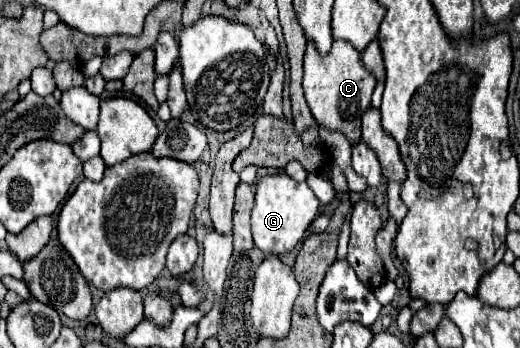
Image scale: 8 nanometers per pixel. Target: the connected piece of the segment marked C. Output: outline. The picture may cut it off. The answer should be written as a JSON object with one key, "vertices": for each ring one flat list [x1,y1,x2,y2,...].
{"vertices":[[306,41,304,97,314,119,322,127,344,133,350,139,350,143,360,141,360,119,370,105,374,85,376,79,368,73,368,69,364,69,360,53,352,45,348,45,348,41,332,41,332,49,324,57,316,53,316,45,312,45,312,41]]}

